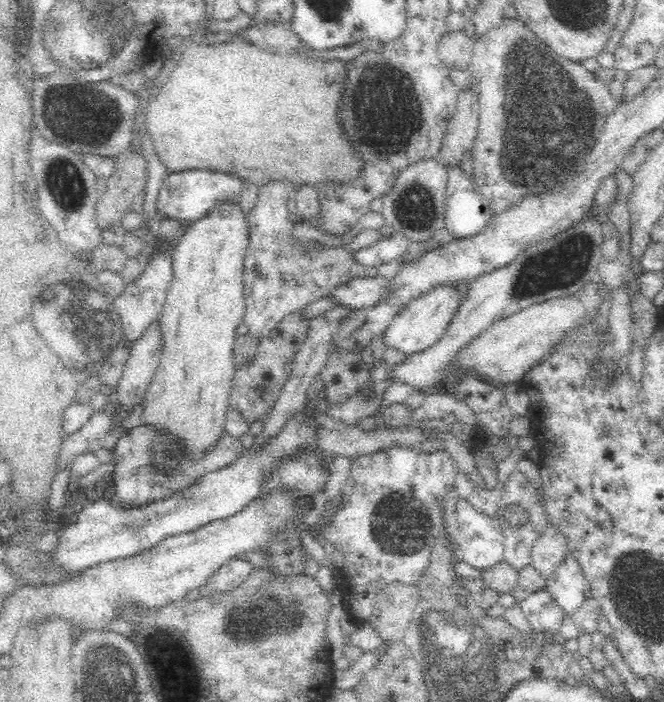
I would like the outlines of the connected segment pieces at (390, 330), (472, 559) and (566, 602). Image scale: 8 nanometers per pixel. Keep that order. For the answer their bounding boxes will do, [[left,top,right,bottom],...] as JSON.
[[380,285,460,356],[454,496,505,572],[545,553,589,616]]

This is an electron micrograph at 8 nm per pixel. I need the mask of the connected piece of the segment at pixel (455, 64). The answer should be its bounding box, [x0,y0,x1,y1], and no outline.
[437,32,472,69]

